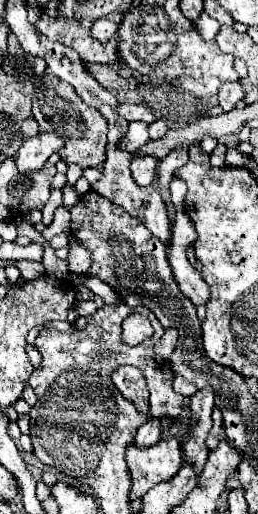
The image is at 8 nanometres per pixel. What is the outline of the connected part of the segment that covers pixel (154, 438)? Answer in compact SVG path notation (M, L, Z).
M170 416L152 418L152 420L148 420L146 424L142 424L142 426L138 428L138 434L136 434L134 444L136 444L138 448L148 448L148 446L156 444L156 442L162 438L162 420L170 420Z

